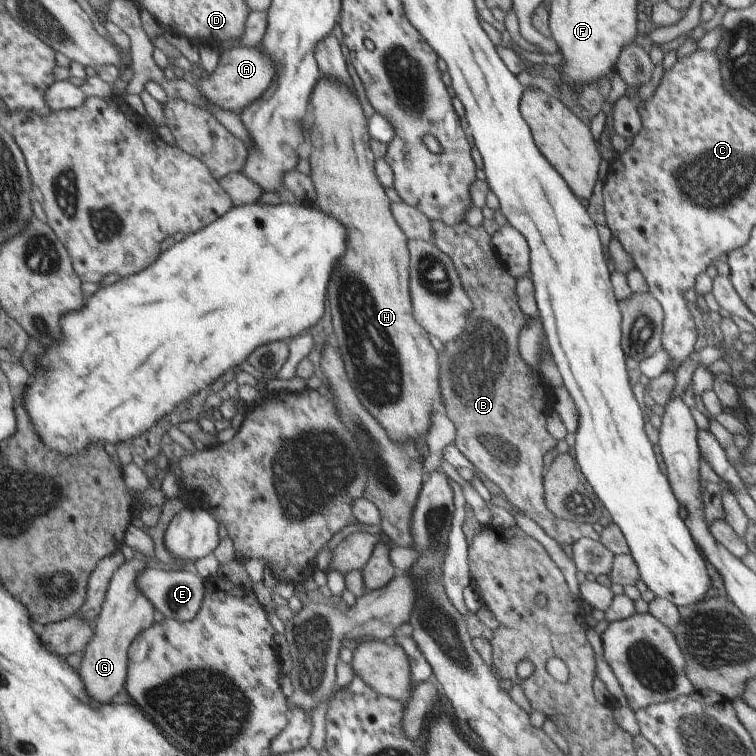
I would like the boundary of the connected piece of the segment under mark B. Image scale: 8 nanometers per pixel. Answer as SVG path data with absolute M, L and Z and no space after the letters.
M430 221L430 229L430 242L451 259L463 291L473 300L463 338L447 344L447 354L442 358L447 366L451 394L455 396L453 406L453 400L447 404L449 396L442 394L445 414L456 431L454 445L470 462L471 468L491 480L518 511L531 518L559 545L573 545L583 537L597 541L597 533L589 523L557 519L545 503L541 475L543 456L556 444L545 429L553 395L551 388L542 384L519 354L518 335L527 320L519 310L514 279L499 263L491 237L481 225L471 228L460 223L446 227L438 221Z

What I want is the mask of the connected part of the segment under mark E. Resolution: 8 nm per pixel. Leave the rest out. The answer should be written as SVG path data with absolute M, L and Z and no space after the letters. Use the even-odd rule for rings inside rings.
M145 567L136 580L138 588L165 619L179 619L179 622L193 621L198 617L206 598L206 581L198 573L190 573L188 569L162 571L149 567Z

